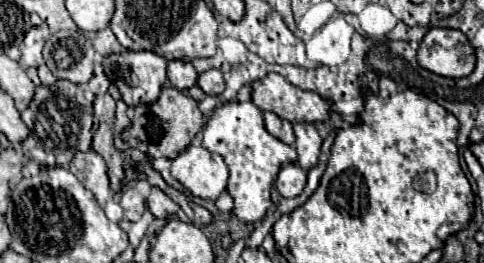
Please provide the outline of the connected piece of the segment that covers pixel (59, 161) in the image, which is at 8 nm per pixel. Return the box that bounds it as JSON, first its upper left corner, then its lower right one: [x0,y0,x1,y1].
[20,79,96,167]

